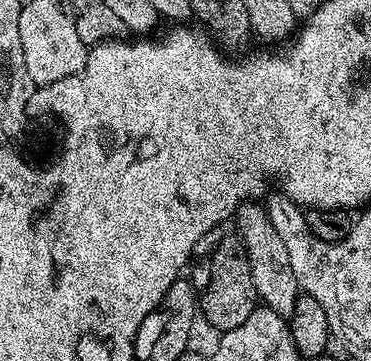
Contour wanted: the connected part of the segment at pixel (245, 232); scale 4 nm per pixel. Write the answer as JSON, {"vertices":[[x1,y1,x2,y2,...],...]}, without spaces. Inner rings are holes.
{"vertices":[[248,200,235,211,233,223,234,233,243,241,245,252,249,256,249,272,253,272,253,284,258,301,277,312,282,318,290,319,293,304,299,299,300,289,297,276,293,276,293,264,289,260,289,252,277,228,273,228,273,220,269,220,266,205,255,200]]}

